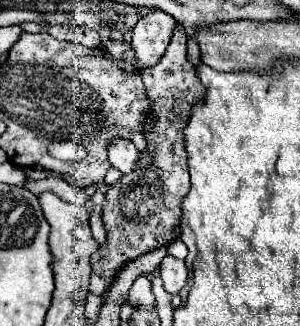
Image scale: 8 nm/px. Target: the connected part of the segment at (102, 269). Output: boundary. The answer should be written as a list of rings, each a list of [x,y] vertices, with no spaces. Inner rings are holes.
[[[175,24],[173,38],[153,68],[141,72],[145,94],[149,98],[149,114],[143,122],[143,136],[147,148],[139,152],[139,160],[133,172],[123,174],[105,194],[103,224],[107,230],[107,244],[91,258],[93,272],[103,280],[113,282],[117,272],[131,260],[145,252],[167,246],[179,238],[181,202],[189,192],[187,152],[183,144],[183,128],[189,118],[189,110],[195,102],[201,102],[205,88],[199,82],[195,68],[187,60],[187,36],[183,24]]]

